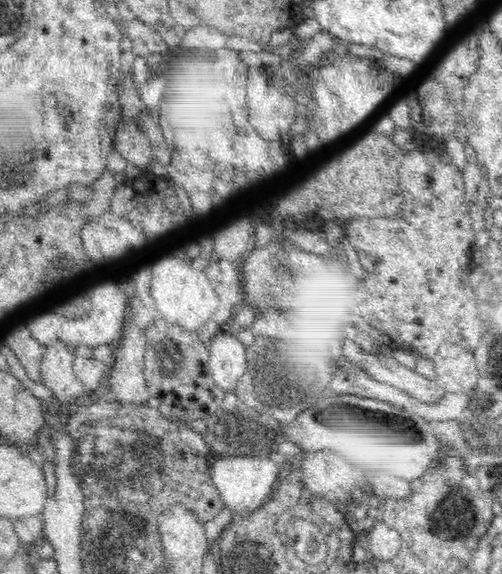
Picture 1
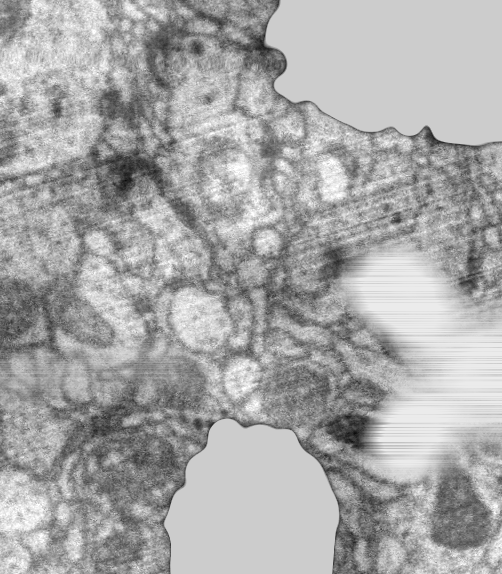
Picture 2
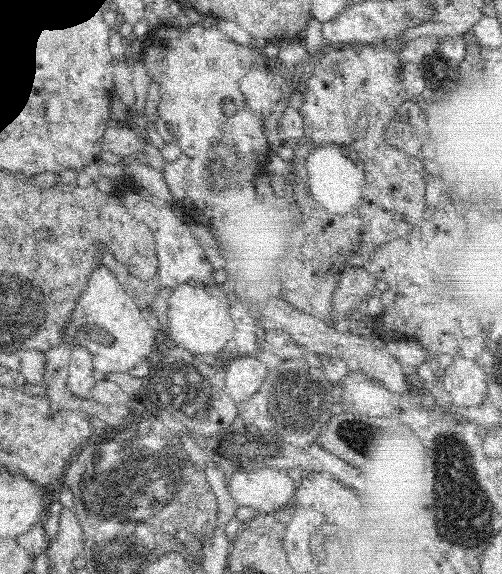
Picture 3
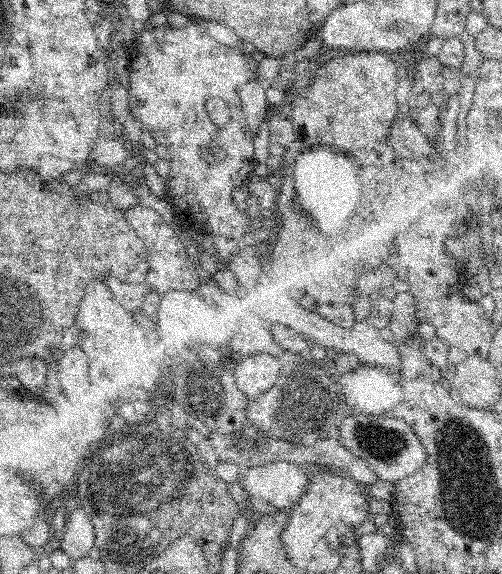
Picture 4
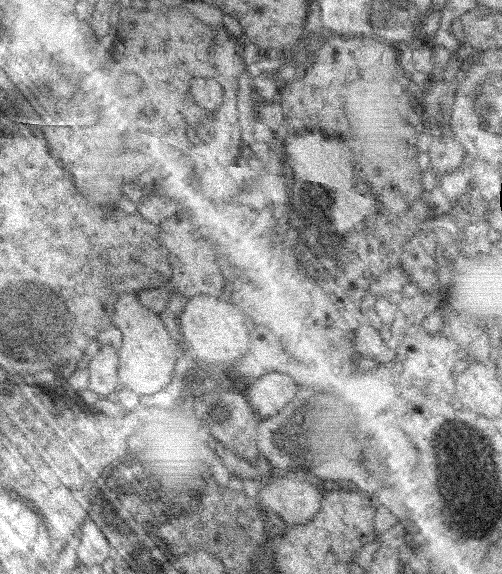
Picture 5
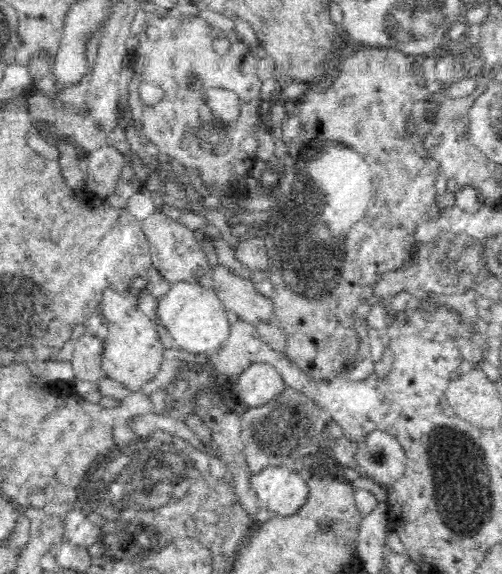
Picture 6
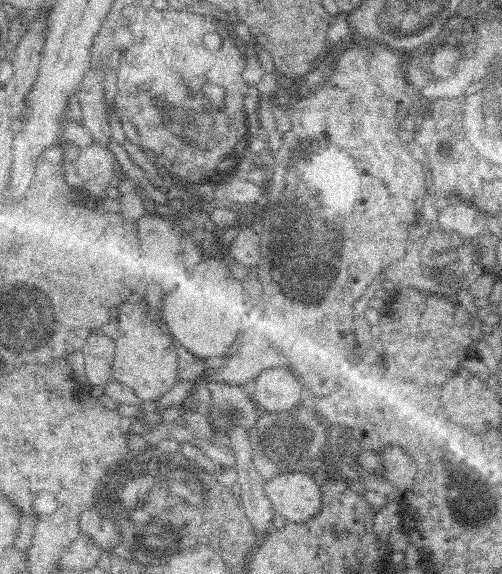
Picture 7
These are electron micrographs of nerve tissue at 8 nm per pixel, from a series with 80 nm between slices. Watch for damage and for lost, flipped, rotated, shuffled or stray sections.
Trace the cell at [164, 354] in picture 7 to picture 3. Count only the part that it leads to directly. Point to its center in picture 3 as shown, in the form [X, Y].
[105, 304]

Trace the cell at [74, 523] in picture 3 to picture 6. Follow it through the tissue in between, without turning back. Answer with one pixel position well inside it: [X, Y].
[79, 533]

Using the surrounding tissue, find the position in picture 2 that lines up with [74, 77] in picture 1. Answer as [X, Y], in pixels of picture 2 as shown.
[67, 67]

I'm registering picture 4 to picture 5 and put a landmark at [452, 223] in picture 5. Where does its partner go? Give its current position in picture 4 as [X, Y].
[479, 228]

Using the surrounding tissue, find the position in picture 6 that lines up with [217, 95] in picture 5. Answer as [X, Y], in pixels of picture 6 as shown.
[235, 106]

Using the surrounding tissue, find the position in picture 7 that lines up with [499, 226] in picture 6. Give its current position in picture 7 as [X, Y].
[490, 222]

